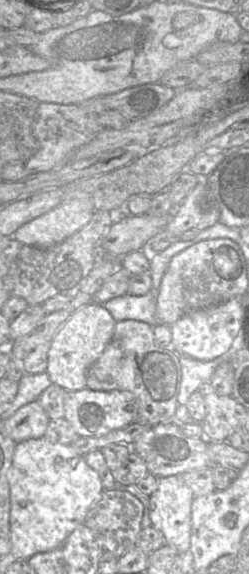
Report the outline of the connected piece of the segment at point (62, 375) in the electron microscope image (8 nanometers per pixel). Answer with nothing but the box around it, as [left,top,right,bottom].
[46,302,115,391]

